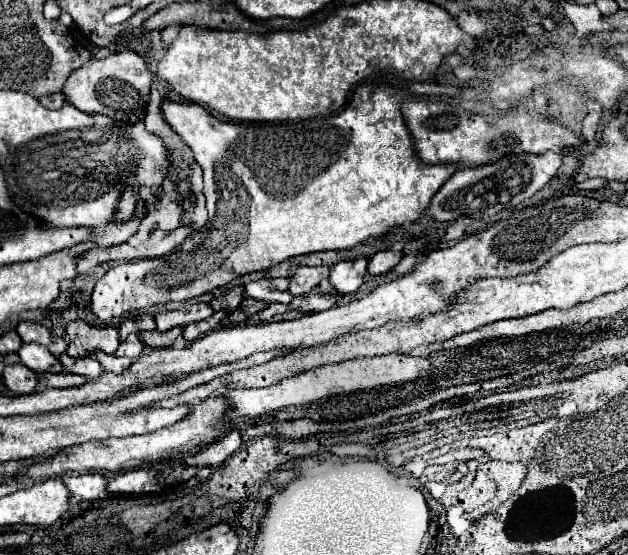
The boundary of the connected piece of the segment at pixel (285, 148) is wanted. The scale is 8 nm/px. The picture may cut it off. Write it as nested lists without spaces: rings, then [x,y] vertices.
[[[362,85],[352,93],[348,105],[334,115],[282,123],[222,121],[200,105],[164,101],[164,119],[192,147],[196,161],[204,169],[206,209],[214,217],[200,231],[200,241],[178,259],[156,257],[112,267],[92,291],[92,313],[102,323],[146,313],[160,303],[200,297],[240,275],[270,269],[290,257],[328,249],[352,249],[366,239],[386,235],[390,227],[416,221],[434,193],[456,171],[456,165],[430,167],[418,161],[412,137],[400,115],[400,101],[406,95],[406,91],[388,85]]]

